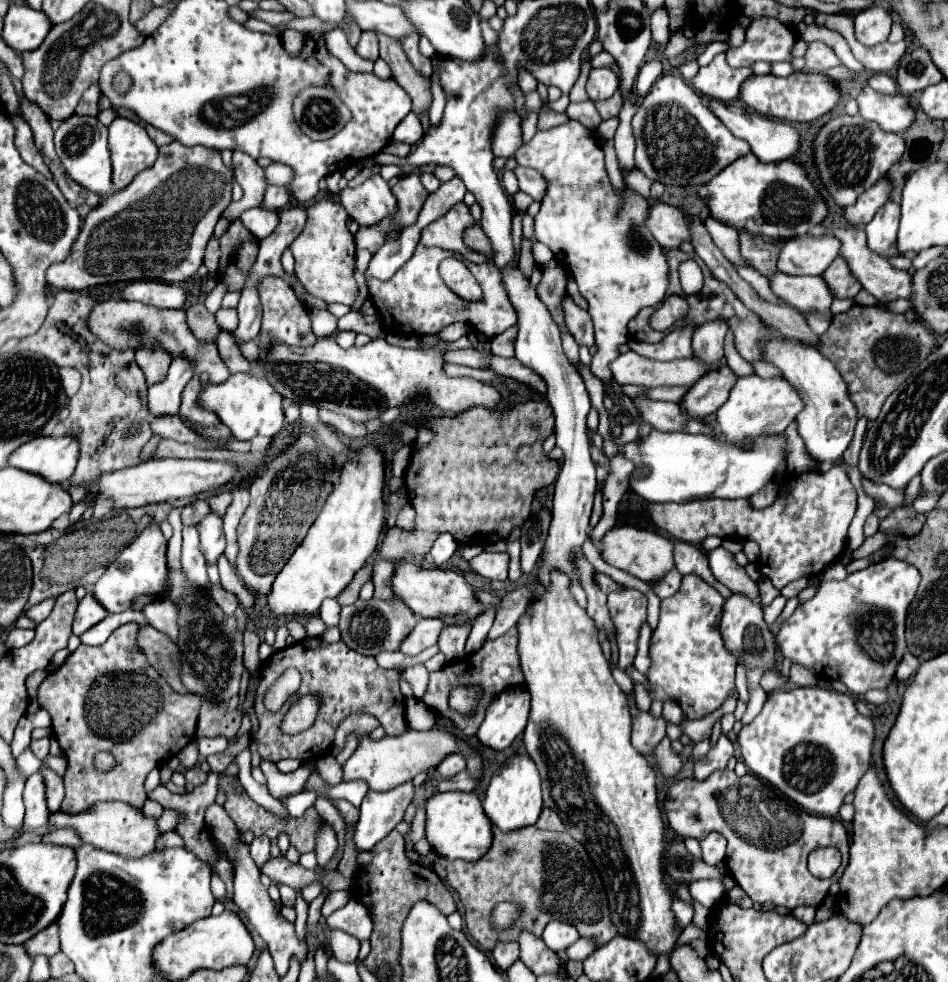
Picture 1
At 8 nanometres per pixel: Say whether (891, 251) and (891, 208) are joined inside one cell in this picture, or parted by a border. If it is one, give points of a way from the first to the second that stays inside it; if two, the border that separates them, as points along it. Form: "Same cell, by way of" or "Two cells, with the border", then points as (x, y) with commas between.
Same cell, by way of (878, 245), (881, 229)

